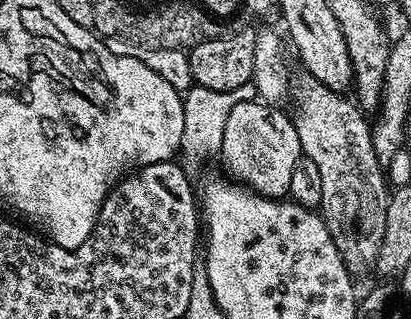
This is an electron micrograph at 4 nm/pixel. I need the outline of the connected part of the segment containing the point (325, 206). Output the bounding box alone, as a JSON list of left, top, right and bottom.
[290,73,390,274]

